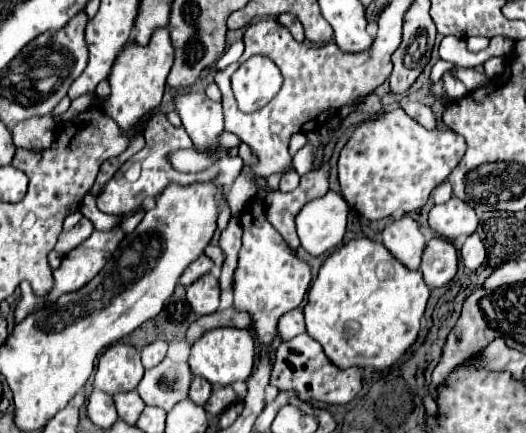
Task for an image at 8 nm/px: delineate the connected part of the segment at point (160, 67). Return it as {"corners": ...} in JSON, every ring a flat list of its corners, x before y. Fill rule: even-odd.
{"corners":[[157,30,149,46,135,46,135,44,125,46,125,50,121,52,109,76,111,96,103,106,105,112,117,122,117,126,123,132,129,132,149,110,159,106,163,90,165,90,165,80,173,66,173,60,175,60,175,50,173,50,167,30]]}

